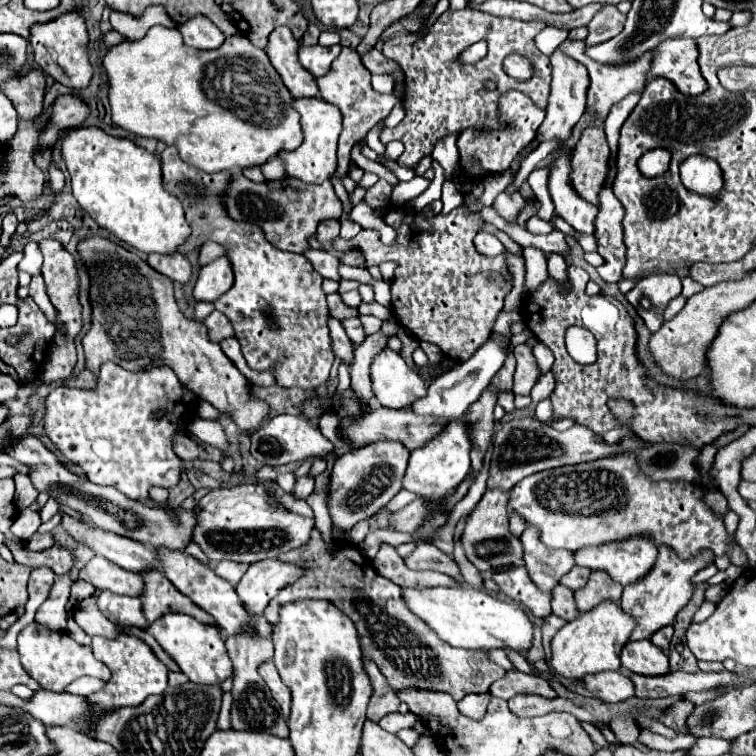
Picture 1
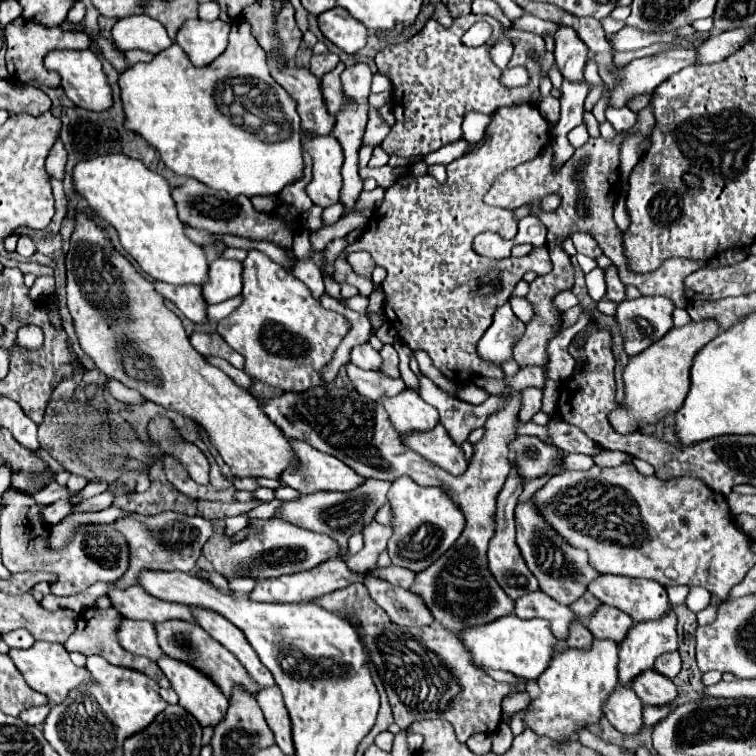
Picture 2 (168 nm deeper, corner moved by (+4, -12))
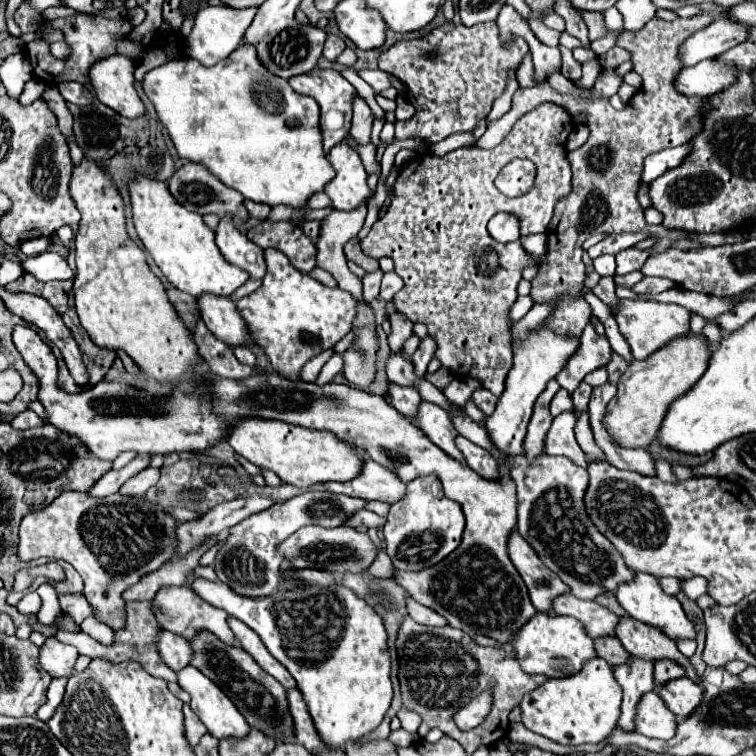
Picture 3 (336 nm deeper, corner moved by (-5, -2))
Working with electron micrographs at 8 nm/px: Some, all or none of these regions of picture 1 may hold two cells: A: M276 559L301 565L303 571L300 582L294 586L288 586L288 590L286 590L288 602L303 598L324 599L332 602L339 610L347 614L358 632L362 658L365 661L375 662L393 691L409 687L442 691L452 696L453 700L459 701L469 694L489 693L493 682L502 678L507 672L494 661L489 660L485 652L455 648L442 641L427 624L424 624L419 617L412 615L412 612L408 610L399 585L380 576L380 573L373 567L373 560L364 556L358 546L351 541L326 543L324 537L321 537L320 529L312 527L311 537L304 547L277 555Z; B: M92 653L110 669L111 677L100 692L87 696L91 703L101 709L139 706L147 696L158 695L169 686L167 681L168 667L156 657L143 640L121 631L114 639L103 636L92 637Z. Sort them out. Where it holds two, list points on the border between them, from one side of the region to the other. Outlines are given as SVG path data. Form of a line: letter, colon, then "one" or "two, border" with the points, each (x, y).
A: one
B: one

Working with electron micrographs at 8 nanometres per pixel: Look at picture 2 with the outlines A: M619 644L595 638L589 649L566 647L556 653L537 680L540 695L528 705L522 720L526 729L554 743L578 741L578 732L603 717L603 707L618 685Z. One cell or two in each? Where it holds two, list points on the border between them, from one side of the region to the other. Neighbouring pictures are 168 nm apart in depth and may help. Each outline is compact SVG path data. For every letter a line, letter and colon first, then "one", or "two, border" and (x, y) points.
A: one

